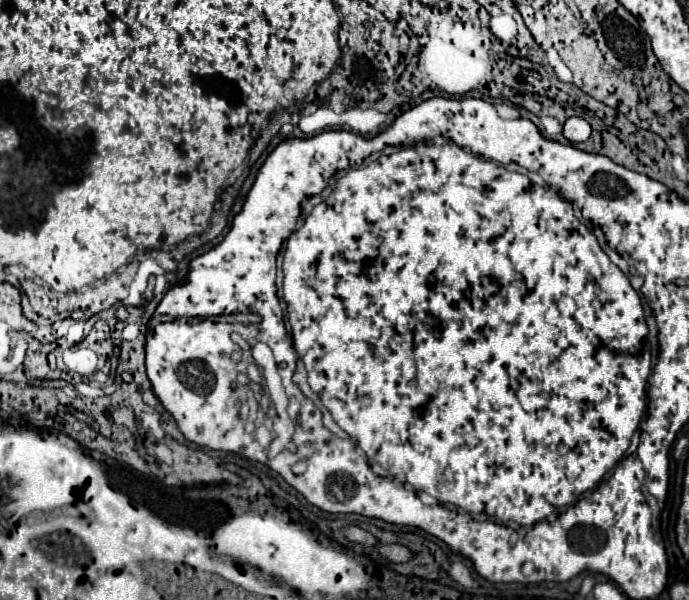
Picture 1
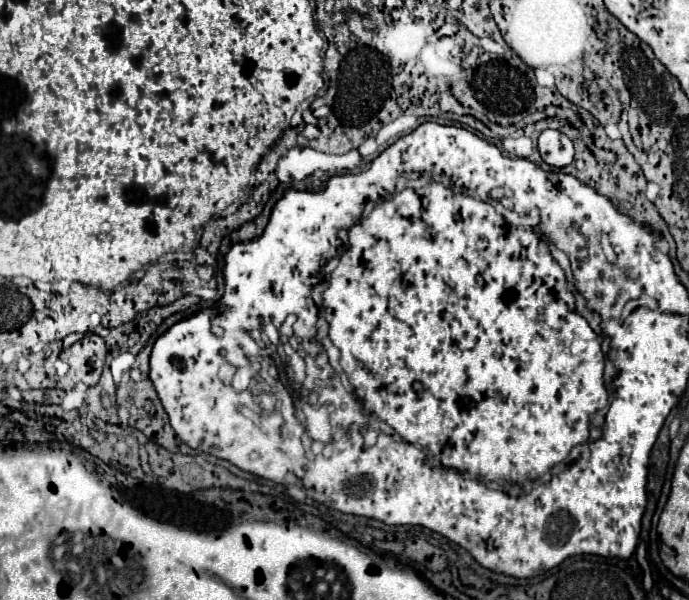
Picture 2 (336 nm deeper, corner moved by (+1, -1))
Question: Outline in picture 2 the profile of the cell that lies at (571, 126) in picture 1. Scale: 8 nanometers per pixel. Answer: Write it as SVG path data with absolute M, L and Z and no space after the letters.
M544 131L540 137L538 137L538 151L540 151L540 157L552 165L552 167L566 167L572 163L574 159L574 145L572 141L562 135L560 131Z

